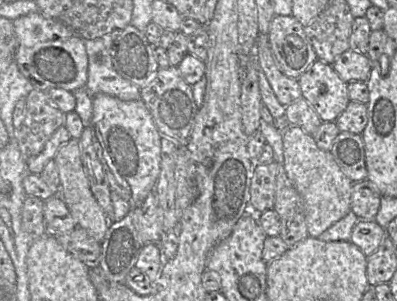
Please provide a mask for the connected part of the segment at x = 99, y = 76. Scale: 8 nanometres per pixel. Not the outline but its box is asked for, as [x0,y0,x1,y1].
[84,30,141,101]

